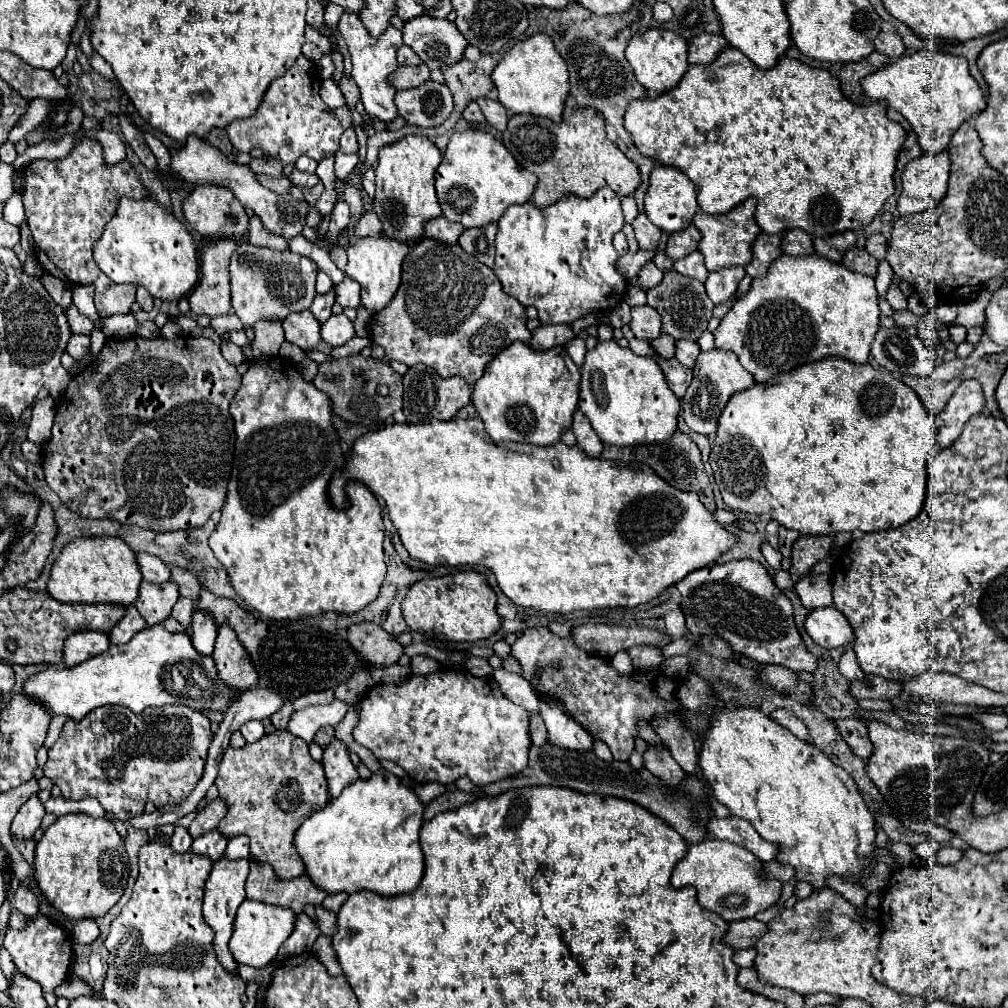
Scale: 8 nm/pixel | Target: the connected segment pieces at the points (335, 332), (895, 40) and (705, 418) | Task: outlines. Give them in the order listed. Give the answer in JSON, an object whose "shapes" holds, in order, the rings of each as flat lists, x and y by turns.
{"shapes":[[[339,314,339,316,331,316,323,328,321,328,321,338,331,344,331,346,343,346,345,342,349,342,351,338,355,336,355,330,353,330,353,322,345,316,345,314]],[[879,32,879,36,875,38,875,50,881,54,887,54,889,58,899,58,905,52,905,46,897,34]],[[713,348,709,352,701,352,695,366,693,366,693,382,689,384,689,388,681,400,683,418,685,418,687,426,693,432,699,432,699,434,713,438,715,430,717,430,717,418,723,412,729,398,739,390,747,390,751,384,755,384,753,374,749,374,741,366,739,358,735,358,735,354,731,354,731,350]]]}

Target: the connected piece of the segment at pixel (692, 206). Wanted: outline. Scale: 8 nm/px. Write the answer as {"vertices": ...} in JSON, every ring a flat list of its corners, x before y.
{"vertices":[[657,166,649,178,649,190,645,194,645,214,649,220,665,232,679,232,691,224,697,212,697,190,693,182,679,170,671,166]]}

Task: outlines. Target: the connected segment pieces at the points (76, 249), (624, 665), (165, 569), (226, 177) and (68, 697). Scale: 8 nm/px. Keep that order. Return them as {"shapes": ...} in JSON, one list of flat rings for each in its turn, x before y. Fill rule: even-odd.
{"shapes":[[[81,138,75,150,63,160,35,160,23,168,23,204,25,220,33,232,35,254,41,266,67,284,95,284,95,308,105,316,127,314,135,302,133,284,111,282,93,260,93,242,99,242,103,226,115,214,123,196,141,200,149,192,127,160,109,166,103,156,103,146,97,140]],[[619,652,619,654,615,654,615,658,611,658,611,666,613,666,619,674,623,674,623,676,627,676,627,674,631,674,633,671,631,658,629,658,627,652]],[[137,552,137,564,143,574,143,580,147,580,147,582,163,584,171,578,169,566,165,566,165,562,159,556,153,556,147,552]],[[189,136,187,144,183,144,181,148,171,148,169,154,171,154,171,172,175,176,183,178,183,182,193,184,193,186,213,184,213,186,227,188,227,190,231,190,231,194,235,194,235,200,239,200,239,204,243,208,251,208,263,220,263,224,269,232,279,234,285,240,291,240,293,236,301,234,309,206,303,202,297,202,291,194,279,196,279,194,271,192,269,188,265,188,261,182,257,182,253,170,247,164,231,162,221,150,217,150,207,140,201,140,197,136]],[[163,624,149,626,137,632,127,644,111,644,105,654,89,658,75,668,49,668,31,676,23,690,41,700,49,712,63,714,73,720,81,720,85,714,99,706,119,704,127,706,135,714,141,714,149,706,181,704,193,710,219,710,225,712,243,690,231,690,217,674,215,660,211,656,197,654,191,634,171,634]]]}

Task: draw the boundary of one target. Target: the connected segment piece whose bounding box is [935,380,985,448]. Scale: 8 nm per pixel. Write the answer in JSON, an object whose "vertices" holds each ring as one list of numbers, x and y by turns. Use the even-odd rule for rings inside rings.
{"vertices":[[963,380,959,388,953,392,951,400,943,408,943,412,935,418,937,424,937,444,941,448,951,446,959,434,963,432,965,422,973,416,979,414,985,406,983,390,979,382,975,380]]}

